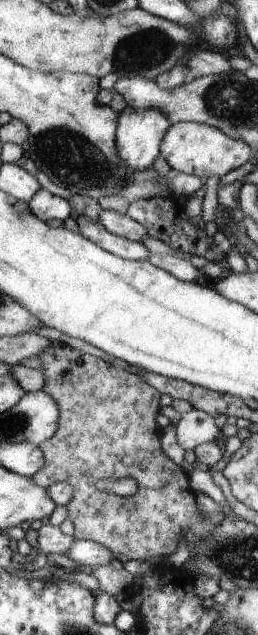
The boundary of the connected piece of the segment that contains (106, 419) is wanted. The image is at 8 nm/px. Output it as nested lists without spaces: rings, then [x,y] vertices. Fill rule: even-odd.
[[[59,341],[50,350],[39,356],[45,365],[45,383],[42,387],[60,409],[59,427],[55,435],[39,444],[45,458],[45,465],[32,476],[41,487],[48,488],[57,482],[70,483],[75,495],[66,505],[68,519],[74,523],[74,537],[77,540],[91,540],[112,551],[115,559],[123,564],[131,559],[147,561],[151,557],[169,557],[177,549],[181,535],[185,535],[187,545],[190,541],[206,536],[214,530],[225,517],[215,514],[205,517],[196,508],[195,494],[189,486],[187,471],[167,457],[161,449],[163,430],[155,419],[160,413],[161,394],[152,385],[121,367],[109,365],[102,358],[75,350]],[[99,479],[137,479],[138,490],[130,497],[101,492],[95,488]]]

